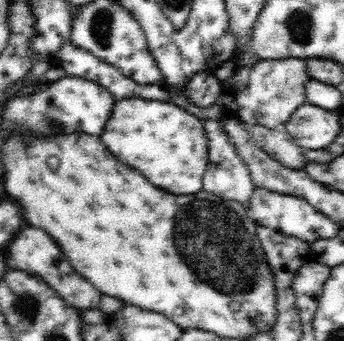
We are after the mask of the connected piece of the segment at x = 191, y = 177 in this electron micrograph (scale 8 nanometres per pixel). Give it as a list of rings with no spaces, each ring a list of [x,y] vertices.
[[[155,99],[123,100],[117,102],[101,138],[121,162],[139,170],[153,186],[177,196],[203,191],[201,180],[209,164],[209,137],[203,122],[187,110]]]

